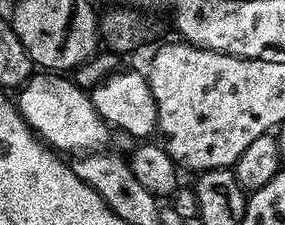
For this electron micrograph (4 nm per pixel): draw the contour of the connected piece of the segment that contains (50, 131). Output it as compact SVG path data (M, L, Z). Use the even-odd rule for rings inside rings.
M36 73L18 88L17 106L19 115L31 127L38 138L48 147L60 152L90 153L102 151L113 136L112 128L107 126L93 109L93 101L88 92L75 84L74 78L59 73Z

